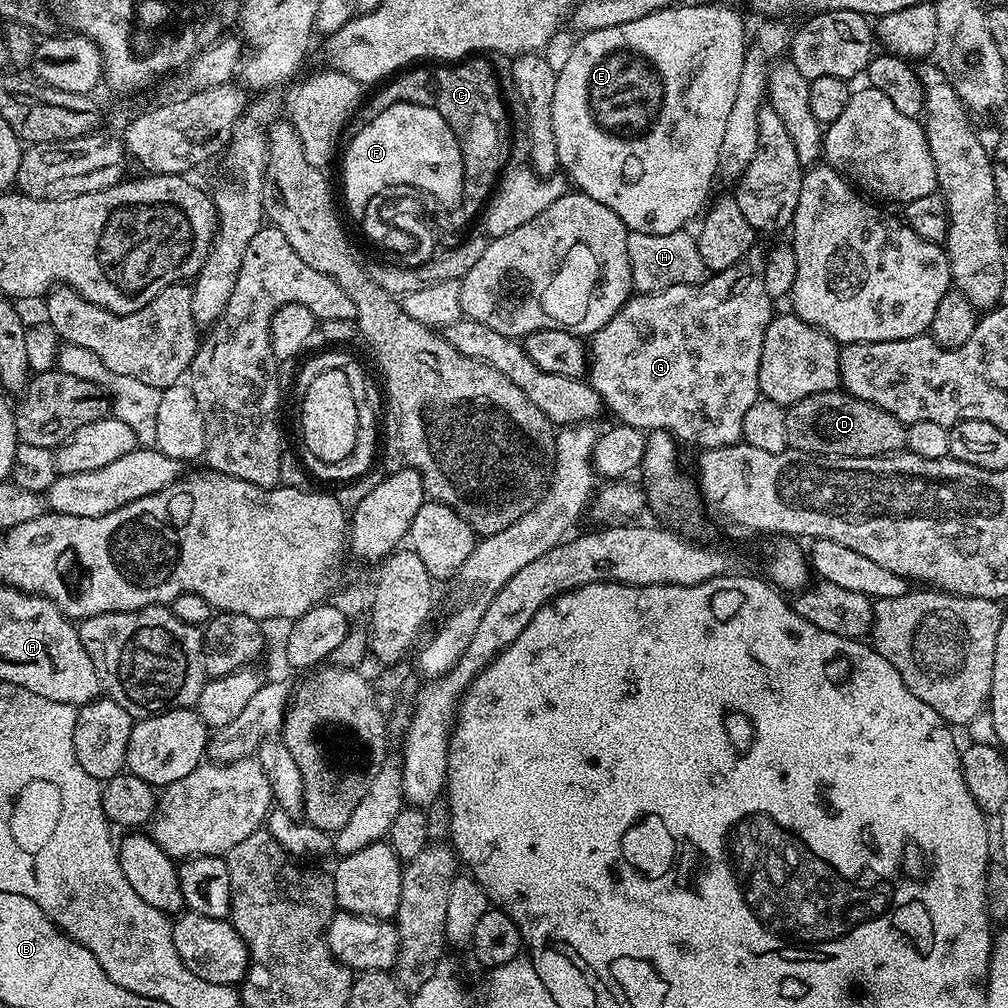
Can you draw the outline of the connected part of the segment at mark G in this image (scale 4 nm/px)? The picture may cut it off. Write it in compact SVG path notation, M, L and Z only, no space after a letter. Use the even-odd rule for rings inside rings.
M759 251L748 252L734 266L726 270L709 275L701 284L679 284L663 288L661 292L645 292L633 295L602 326L602 330L592 333L590 337L590 367L586 376L592 385L592 389L600 395L604 401L607 411L613 412L619 423L629 424L641 430L653 432L669 432L676 437L681 445L697 444L697 449L707 450L710 448L721 448L743 441L742 422L750 411L750 406L761 399L760 383L758 382L758 366L762 362L762 338L766 338L766 326L770 326L774 315L774 300L766 294L766 282L764 281L764 256Z

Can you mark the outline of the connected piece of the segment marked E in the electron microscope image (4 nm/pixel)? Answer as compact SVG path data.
M696 4L693 8L673 6L664 8L661 12L646 14L646 18L638 18L634 22L622 22L622 26L606 26L606 30L583 33L577 39L566 66L562 66L562 70L557 72L554 86L554 138L558 142L558 162L567 179L571 183L573 180L576 183L573 185L594 198L594 202L602 202L602 206L614 210L614 214L618 214L629 232L670 234L688 226L696 215L697 219L705 211L713 195L712 179L717 179L718 176L722 137L726 135L726 118L730 118L730 110L734 110L745 51L744 20L734 9L727 8L724 4Z

